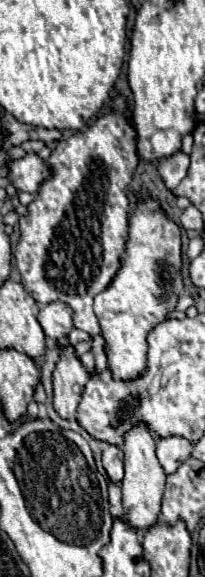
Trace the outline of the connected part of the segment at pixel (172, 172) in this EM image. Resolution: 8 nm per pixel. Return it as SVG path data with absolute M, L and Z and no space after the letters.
M175 152L173 156L167 156L167 158L161 158L159 164L157 164L157 170L159 170L159 176L165 180L167 188L175 188L187 174L187 168L189 168L189 156L185 152Z

